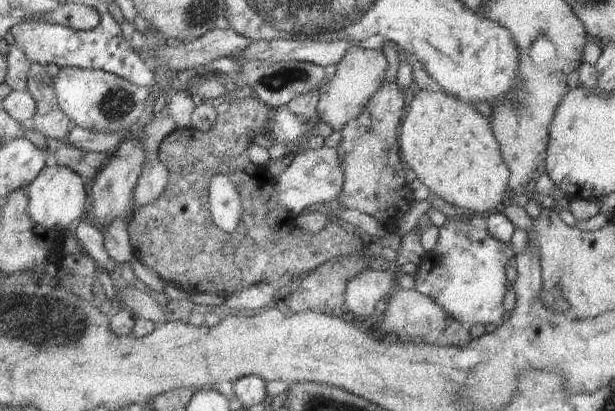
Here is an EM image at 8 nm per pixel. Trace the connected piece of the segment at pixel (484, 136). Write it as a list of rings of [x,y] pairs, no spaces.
[[[431,86],[420,89],[417,94],[409,95],[404,108],[406,114],[400,124],[397,145],[406,164],[431,193],[440,197],[451,206],[460,206],[472,212],[486,212],[499,202],[505,203],[508,195],[508,167],[502,160],[496,139],[492,134],[491,124],[473,105],[463,103],[440,88]]]

